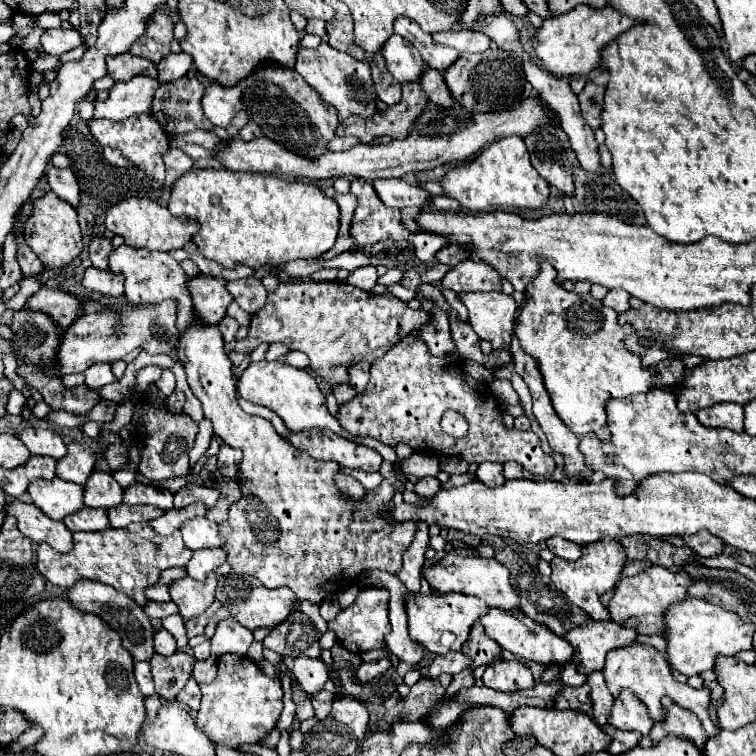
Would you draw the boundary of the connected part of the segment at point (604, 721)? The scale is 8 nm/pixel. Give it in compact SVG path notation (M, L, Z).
M602 672L588 674L586 684L592 688L592 700L594 700L592 718L606 732L608 730L608 716L610 716L610 710L612 710L612 704L614 704L614 696L608 692Z

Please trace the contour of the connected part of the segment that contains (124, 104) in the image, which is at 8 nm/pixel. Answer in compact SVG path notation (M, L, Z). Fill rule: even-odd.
M144 74L132 76L126 82L116 82L106 100L94 102L96 104L94 118L108 118L120 122L134 114L150 112L152 96L158 90L158 86L160 86L158 78L150 78Z

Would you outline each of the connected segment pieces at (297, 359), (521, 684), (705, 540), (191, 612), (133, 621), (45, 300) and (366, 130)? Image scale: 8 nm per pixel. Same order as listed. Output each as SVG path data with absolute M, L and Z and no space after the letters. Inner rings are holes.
M288 352L278 362L284 362L284 364L290 364L290 366L296 366L296 368L308 368L308 356L300 354L300 352Z
M496 660L492 666L488 666L482 680L484 686L502 692L514 692L534 686L532 672L522 662L506 662L506 660Z
M708 532L694 534L694 536L684 536L684 542L686 542L688 548L692 548L702 558L718 556L724 550L724 542L720 542L720 538L712 538L712 534L708 534Z
M208 574L208 582L196 582L190 576L174 582L170 586L170 596L172 596L172 602L176 602L180 616L184 620L190 620L204 614L208 606L216 600L214 598L216 584L218 584L216 574Z
M80 582L76 590L68 590L68 598L74 606L78 606L84 612L98 614L112 630L116 630L122 638L122 646L134 656L134 660L150 660L154 654L154 628L146 612L132 602L126 594L120 594L118 590L112 590L110 586L100 586L98 582Z
M44 286L26 302L26 308L44 312L54 318L62 328L68 328L80 314L84 314L86 302L68 292Z
M418 82L402 84L402 100L396 106L378 112L372 118L346 118L340 120L338 136L358 136L362 142L372 142L376 136L406 138L408 128L424 112L428 96Z

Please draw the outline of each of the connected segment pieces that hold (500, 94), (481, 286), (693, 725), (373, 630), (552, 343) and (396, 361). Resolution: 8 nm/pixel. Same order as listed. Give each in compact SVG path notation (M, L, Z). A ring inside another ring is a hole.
M496 46L488 48L482 54L462 54L446 72L444 80L452 92L452 96L466 106L468 110L476 112L500 112L516 106L524 92L524 72L520 60Z
M464 260L456 264L440 282L440 286L460 292L476 292L476 290L500 290L500 274L488 266L486 262Z
M668 710L668 722L664 722L664 726L654 724L652 734L648 734L648 738L642 738L640 746L656 746L668 734L690 740L698 750L704 750L708 742L708 738L704 738L704 728L700 726L700 720L694 714L688 714L688 710Z
M362 588L360 594L356 596L354 604L340 610L336 620L330 622L328 628L334 630L338 642L350 652L362 654L366 650L384 648L384 638L390 630L390 626L388 626L388 592L382 588Z
M540 264L540 274L526 286L526 294L530 296L528 306L518 316L516 334L520 338L522 348L532 354L538 364L540 372L544 376L544 386L552 398L552 406L560 420L578 436L584 436L588 432L594 432L600 440L608 442L608 422L606 422L606 402L610 398L628 398L638 392L650 392L652 388L664 388L676 394L676 390L684 382L684 362L680 354L674 354L672 358L666 358L654 366L642 368L642 358L634 352L630 352L624 344L624 336L634 332L632 326L620 326L616 322L618 314L612 308L606 308L600 300L592 298L592 294L576 294L562 288L562 284L556 282L556 270L548 264Z
M418 336L404 338L404 342L398 342L390 350L390 354L384 354L384 358L376 360L370 368L370 382L368 382L366 392L358 394L352 402L340 406L340 412L336 418L338 418L340 426L344 426L348 432L352 432L356 436L372 436L388 446L396 446L398 442L406 442L416 452L442 452L446 456L460 454L466 458L466 462L476 462L476 464L480 464L484 460L500 462L500 464L514 460L532 474L552 474L556 468L554 458L542 450L540 438L534 432L520 432L514 428L508 430L502 424L502 410L498 406L498 400L494 398L492 390L484 382L472 380L464 372L460 374L460 364L456 360L436 358L436 356L428 354L428 346L424 346L424 340L420 340ZM448 408L464 414L470 422L470 430L464 440L464 448L454 448L456 438L452 438L440 430L440 416Z

